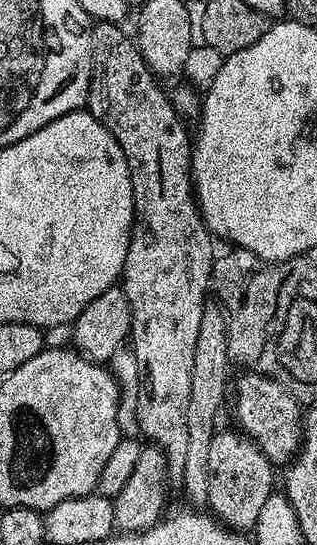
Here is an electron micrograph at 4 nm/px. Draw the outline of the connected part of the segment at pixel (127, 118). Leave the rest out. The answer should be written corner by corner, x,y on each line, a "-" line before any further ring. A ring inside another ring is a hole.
96,22
91,29
91,40
93,49
91,50
91,84
87,94
86,106
91,115
97,121
109,129
109,133
121,145
125,153
127,168
131,174
131,184
133,185
133,197
135,198
135,223
131,226
131,240
129,241
129,253
125,253
125,265
121,276
121,286
125,297
129,297
129,309
131,310
131,333
129,336
129,350
137,357
137,369
139,370
139,392
137,393
137,425
139,435
153,447
159,447
163,451
163,456
167,458
167,478
172,484
179,485
183,482
185,473
185,452
189,450
189,393
193,389
193,357
197,349
197,333
201,333
201,317
203,311
209,306
207,291
211,287
211,264
217,258
217,250
211,242
213,236
207,230
203,215
199,211
199,201
195,197
195,184
191,177
191,149
193,146
192,136
187,135
188,124
180,119
172,105
168,92
162,91
160,80
152,75
147,67
146,61
141,57
139,44
134,38
131,39
123,32
124,28
118,23

